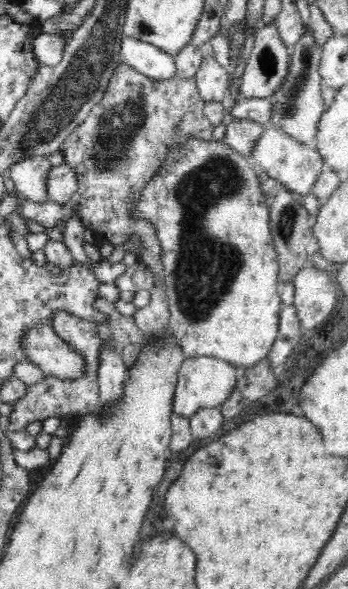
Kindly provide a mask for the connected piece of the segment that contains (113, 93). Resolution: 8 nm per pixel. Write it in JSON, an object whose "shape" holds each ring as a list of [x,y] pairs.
{"shape":[[[123,62],[121,65],[116,67],[116,70],[110,76],[110,81],[108,82],[106,91],[104,92],[103,98],[100,100],[100,103],[97,103],[93,108],[91,113],[86,117],[86,120],[83,123],[80,123],[68,137],[58,146],[58,153],[62,155],[62,163],[69,167],[75,175],[75,180],[77,183],[77,188],[74,190],[74,193],[70,195],[70,197],[64,203],[58,203],[52,200],[44,200],[41,202],[36,202],[36,200],[30,199],[19,199],[17,203],[17,209],[20,209],[20,205],[22,205],[22,217],[34,217],[37,223],[42,223],[44,227],[54,227],[60,221],[68,221],[68,219],[72,219],[72,215],[77,213],[77,216],[84,221],[87,227],[91,227],[94,230],[94,233],[97,237],[97,243],[104,244],[110,243],[115,246],[117,243],[120,243],[128,234],[132,232],[138,234],[140,238],[142,238],[142,262],[146,264],[146,267],[155,273],[158,271],[163,272],[163,262],[160,259],[160,251],[161,245],[158,239],[158,234],[156,228],[154,228],[154,224],[148,220],[148,218],[142,218],[140,214],[136,214],[134,212],[134,205],[138,203],[138,199],[141,199],[142,191],[144,191],[144,187],[148,185],[156,175],[158,175],[158,171],[164,167],[164,164],[168,159],[170,159],[170,151],[172,149],[178,149],[178,147],[186,146],[186,143],[192,139],[198,140],[212,140],[213,136],[213,129],[214,126],[212,122],[206,118],[204,114],[203,105],[204,99],[200,95],[198,91],[198,86],[195,80],[195,76],[186,78],[186,77],[179,77],[178,75],[174,75],[172,78],[168,79],[161,79],[160,81],[156,81],[154,79],[148,79],[143,75],[140,75],[138,72],[134,72],[132,68],[128,67],[128,65],[124,64]]]}

